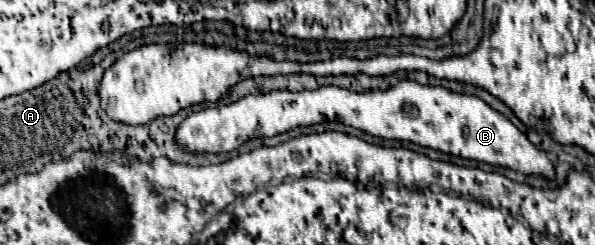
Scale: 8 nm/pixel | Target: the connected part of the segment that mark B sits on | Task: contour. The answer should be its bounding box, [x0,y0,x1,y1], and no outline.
[174,80,556,180]

